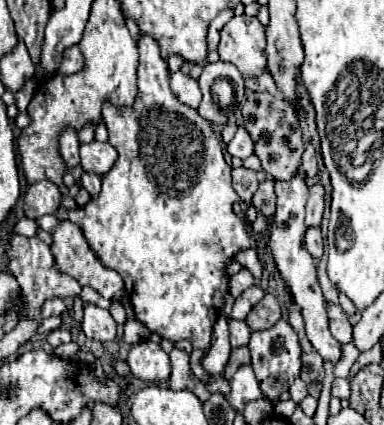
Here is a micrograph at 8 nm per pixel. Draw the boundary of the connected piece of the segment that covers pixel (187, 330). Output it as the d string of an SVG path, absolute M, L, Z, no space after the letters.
M141 36L139 54L139 94L135 104L121 110L109 102L103 104L109 144L119 152L119 160L115 168L103 176L103 188L95 200L87 206L77 206L75 210L59 208L57 218L69 218L79 224L101 262L123 276L125 290L141 324L171 342L185 338L193 344L191 370L207 382L211 376L203 372L201 358L203 352L207 352L211 328L223 306L223 296L229 292L225 266L239 250L255 248L255 240L247 234L245 220L241 220L231 208L239 196L231 186L231 166L223 158L219 138L215 136L211 124L207 124L197 110L181 104L169 90L167 62L161 58L159 46L151 40L151 36Z

